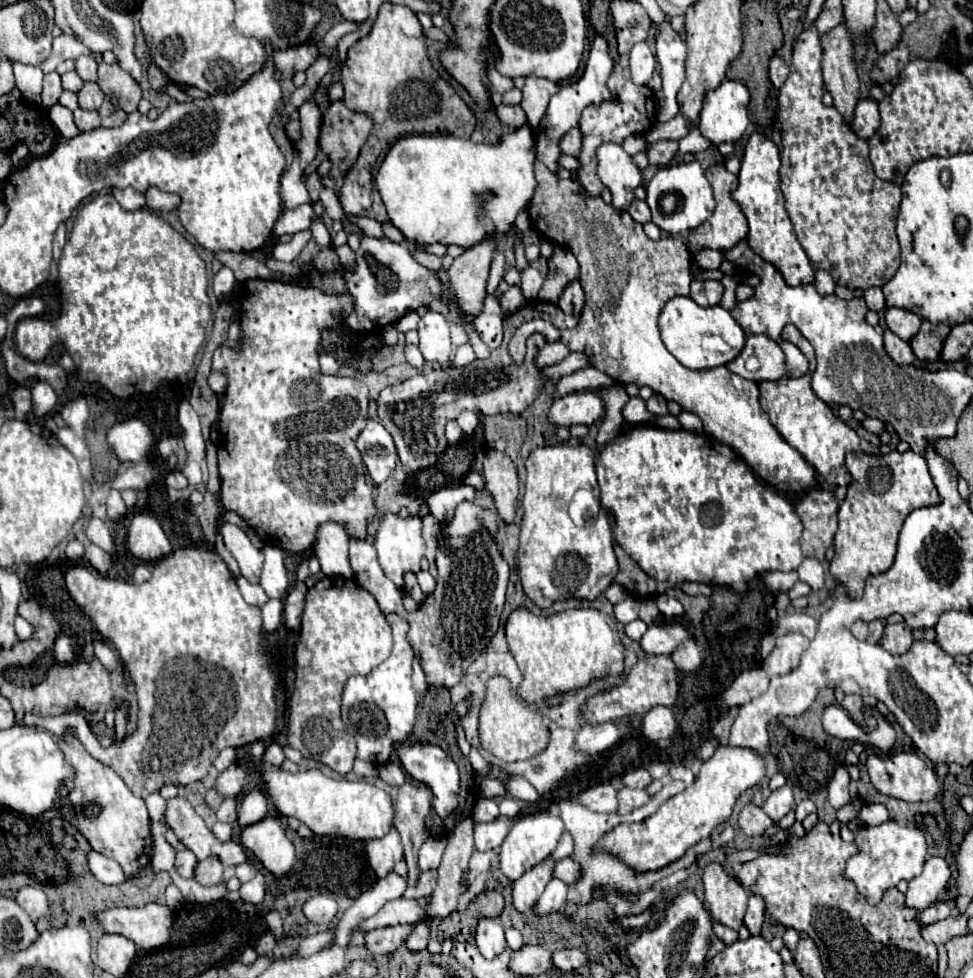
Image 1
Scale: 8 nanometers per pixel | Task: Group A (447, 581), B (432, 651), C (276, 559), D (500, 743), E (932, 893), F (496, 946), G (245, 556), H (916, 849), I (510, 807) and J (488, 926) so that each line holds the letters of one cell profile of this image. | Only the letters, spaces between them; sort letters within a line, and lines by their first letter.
A B
C
D
E
F J
G
H
I

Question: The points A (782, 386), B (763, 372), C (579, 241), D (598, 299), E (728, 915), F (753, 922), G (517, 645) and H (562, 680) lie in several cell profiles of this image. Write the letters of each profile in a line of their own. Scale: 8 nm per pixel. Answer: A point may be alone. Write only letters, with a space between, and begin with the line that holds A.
A
B
C D
E
F
G H

